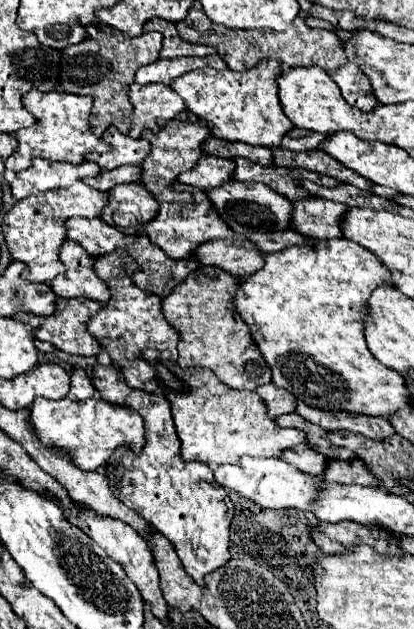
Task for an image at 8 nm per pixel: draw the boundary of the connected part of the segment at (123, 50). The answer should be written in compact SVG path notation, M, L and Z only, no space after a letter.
M100 26L100 30L88 36L84 42L62 50L64 66L60 66L60 80L62 80L60 84L66 92L94 98L92 126L96 134L102 136L114 124L114 120L124 120L132 116L134 108L132 102L128 100L130 84L134 82L136 70L140 66L146 66L160 58L160 50L162 50L160 32L146 32L138 38L132 38L120 34L110 26Z

